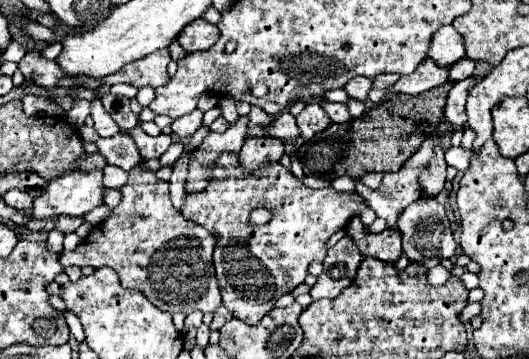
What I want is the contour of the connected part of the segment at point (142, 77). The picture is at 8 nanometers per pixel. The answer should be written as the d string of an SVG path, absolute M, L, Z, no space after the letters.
M162 48L160 52L152 52L132 64L126 64L120 72L112 74L112 76L106 76L102 80L92 80L92 78L86 78L86 76L80 76L80 78L72 78L76 84L82 84L82 86L90 86L92 90L96 90L98 86L102 84L130 84L130 86L136 86L136 88L142 88L142 86L152 86L152 88L158 88L158 86L164 86L168 84L168 74L166 74L166 66L170 62L170 52L168 48Z

